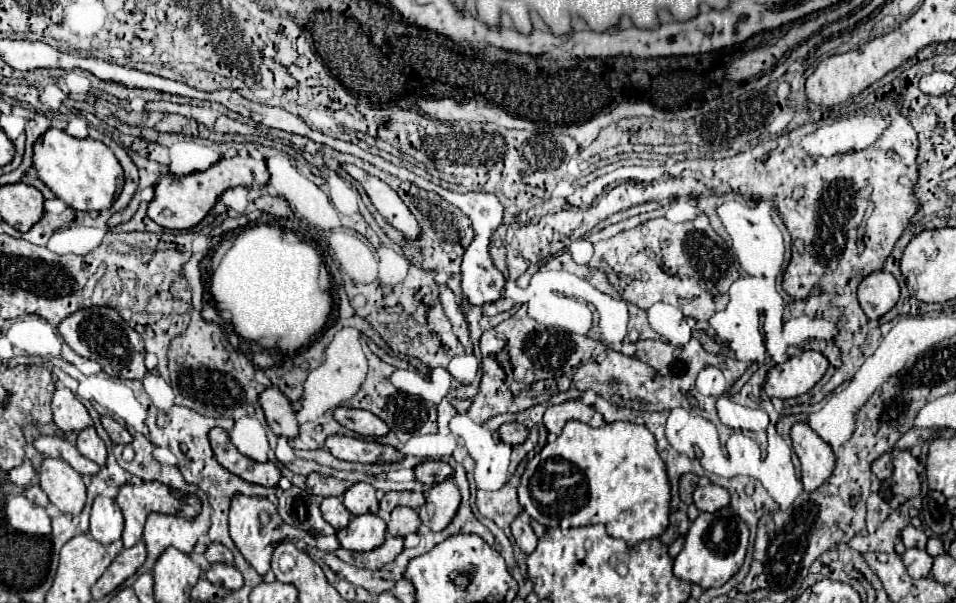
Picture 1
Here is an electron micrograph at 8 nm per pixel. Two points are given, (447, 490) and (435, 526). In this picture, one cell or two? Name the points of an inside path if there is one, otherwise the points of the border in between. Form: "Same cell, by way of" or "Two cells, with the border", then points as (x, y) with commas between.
Same cell, by way of (441, 508)

